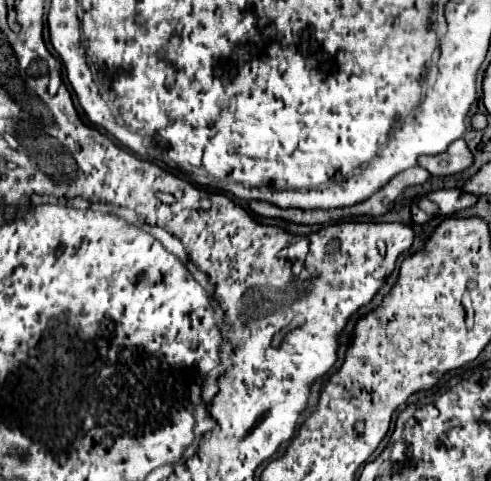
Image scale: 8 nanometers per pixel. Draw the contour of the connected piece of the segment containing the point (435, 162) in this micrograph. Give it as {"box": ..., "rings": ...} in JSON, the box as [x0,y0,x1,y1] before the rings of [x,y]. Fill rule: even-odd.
{"box":[418,139,472,175],"rings":[[[456,139],[448,151],[440,155],[422,155],[418,159],[418,165],[424,167],[430,175],[454,175],[472,165],[472,153],[468,151],[464,139]]]}

